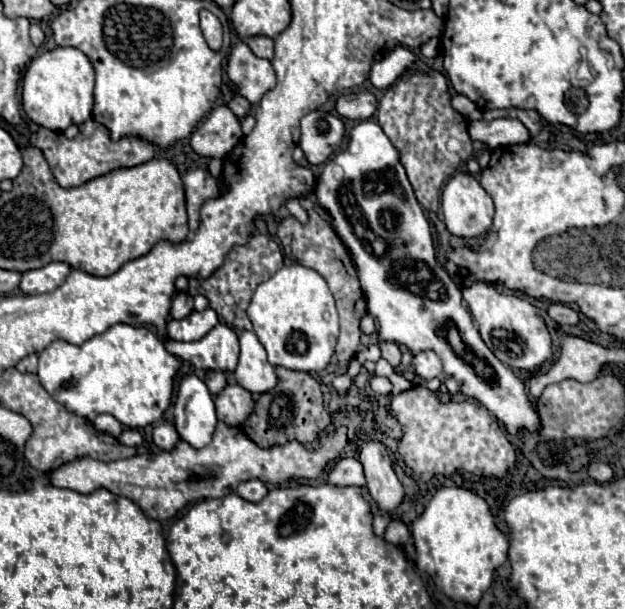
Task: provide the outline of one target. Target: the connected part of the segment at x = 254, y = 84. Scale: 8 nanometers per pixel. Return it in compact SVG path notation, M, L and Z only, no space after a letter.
M235 43L227 61L227 77L239 89L251 105L257 105L261 97L275 87L275 71L267 59L259 59L243 43Z

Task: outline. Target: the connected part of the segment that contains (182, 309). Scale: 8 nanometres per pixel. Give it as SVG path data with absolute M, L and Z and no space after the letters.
M177 293L173 297L173 303L171 303L171 315L173 315L173 319L183 319L191 311L193 311L193 297L189 297L187 293Z

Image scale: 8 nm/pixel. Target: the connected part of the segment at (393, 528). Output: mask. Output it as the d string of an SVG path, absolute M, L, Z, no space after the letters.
M395 519L393 525L389 525L389 529L385 531L385 541L393 541L393 545L405 545L409 541L407 525L403 525L399 519Z

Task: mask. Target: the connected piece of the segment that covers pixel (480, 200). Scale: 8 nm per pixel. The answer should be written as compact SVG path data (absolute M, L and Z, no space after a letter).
M457 173L447 181L441 193L441 211L443 222L455 237L485 235L493 223L493 201L479 181L469 173Z

